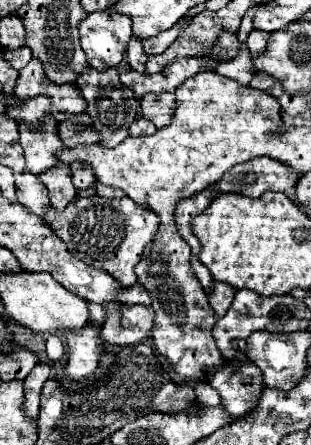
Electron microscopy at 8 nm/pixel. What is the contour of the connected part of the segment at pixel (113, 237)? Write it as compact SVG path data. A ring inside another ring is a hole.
M88 197L88 199L72 199L64 211L48 209L44 215L50 229L66 243L68 251L76 255L76 259L108 271L116 281L124 287L136 283L134 267L142 259L142 249L152 241L158 229L158 215L148 211L148 207L140 207L132 203L132 199L104 199L104 197Z

